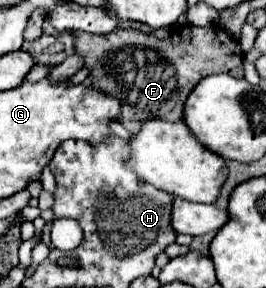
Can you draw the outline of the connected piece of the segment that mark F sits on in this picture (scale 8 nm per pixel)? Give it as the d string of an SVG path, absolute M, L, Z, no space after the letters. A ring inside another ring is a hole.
M188 25L168 39L158 39L152 33L136 29L116 29L108 35L90 35L80 31L68 33L74 35L74 53L84 59L92 87L120 101L122 107L118 121L130 133L138 133L140 125L148 119L182 121L188 93L208 75L228 73L238 79L244 77L240 43L220 27Z

